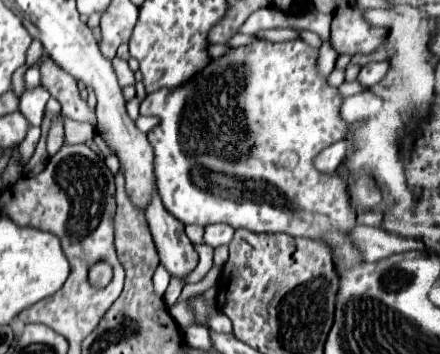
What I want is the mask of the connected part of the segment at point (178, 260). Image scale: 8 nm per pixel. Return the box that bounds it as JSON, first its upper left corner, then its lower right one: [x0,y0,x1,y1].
[146,187,198,277]

